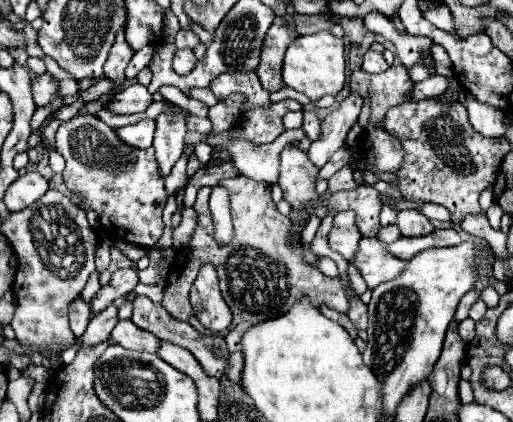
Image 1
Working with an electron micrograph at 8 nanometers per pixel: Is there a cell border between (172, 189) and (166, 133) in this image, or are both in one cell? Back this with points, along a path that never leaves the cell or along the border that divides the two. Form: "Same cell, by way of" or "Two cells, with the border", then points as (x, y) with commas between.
Two cells, with the border (165, 177), (168, 176), (168, 174), (170, 174), (170, 172), (173, 170), (174, 164), (176, 164), (176, 162), (183, 156), (183, 153)

